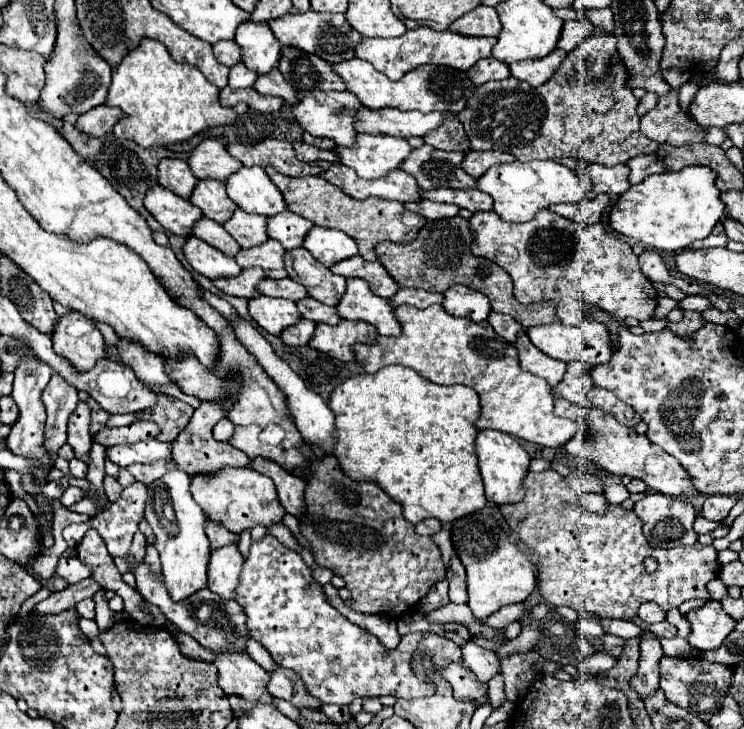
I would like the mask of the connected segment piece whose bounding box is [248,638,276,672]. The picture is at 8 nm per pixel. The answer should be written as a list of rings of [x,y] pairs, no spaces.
[[[250,638],[248,640],[248,652],[250,652],[250,656],[252,656],[252,660],[256,660],[258,662],[258,666],[262,666],[266,672],[270,672],[270,668],[274,668],[276,664],[274,664],[274,660],[268,656],[268,652],[254,640],[254,638]]]

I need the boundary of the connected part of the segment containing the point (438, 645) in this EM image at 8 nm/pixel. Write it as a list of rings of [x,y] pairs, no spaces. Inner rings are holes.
[[[430,632],[420,644],[418,644],[418,652],[416,654],[432,654],[432,660],[436,666],[444,666],[448,662],[456,662],[462,658],[462,652],[458,650],[458,644],[454,644],[452,640],[438,636],[434,632]]]

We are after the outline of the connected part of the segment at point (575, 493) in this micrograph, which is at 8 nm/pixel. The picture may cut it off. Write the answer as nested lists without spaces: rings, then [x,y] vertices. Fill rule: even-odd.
[[[552,468],[528,472],[522,484],[524,498],[516,504],[500,506],[500,514],[510,530],[532,550],[538,566],[538,590],[548,604],[570,606],[578,614],[592,612],[600,618],[630,620],[658,638],[672,638],[676,636],[676,628],[670,622],[646,624],[638,618],[640,604],[656,602],[668,612],[686,600],[710,598],[706,582],[716,578],[720,568],[714,546],[696,542],[672,550],[652,548],[646,536],[642,536],[642,522],[634,510],[626,510],[618,504],[608,506],[604,514],[588,512],[582,494],[602,488],[600,478],[588,472],[572,472],[570,476],[560,476]],[[646,558],[658,562],[656,572],[650,574],[644,570]]]

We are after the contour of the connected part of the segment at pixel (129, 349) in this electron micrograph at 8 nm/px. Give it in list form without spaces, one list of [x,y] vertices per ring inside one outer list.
[[[118,340],[116,348],[120,352],[122,362],[132,366],[132,370],[144,384],[172,384],[164,372],[164,360],[160,356],[154,356],[154,352],[146,352],[142,344]]]

